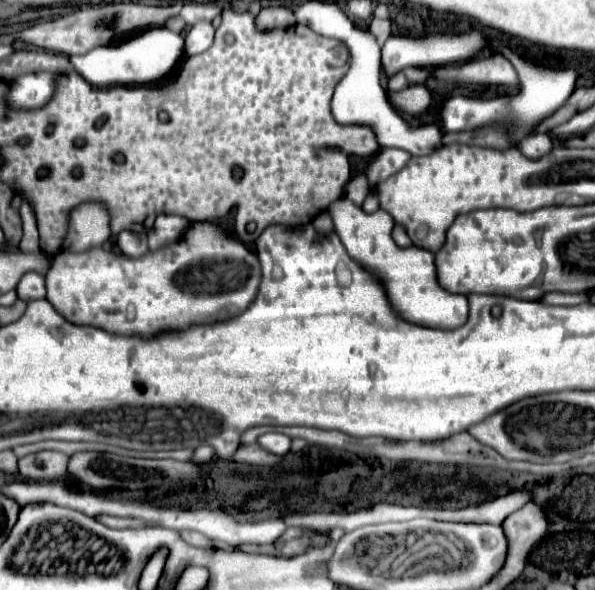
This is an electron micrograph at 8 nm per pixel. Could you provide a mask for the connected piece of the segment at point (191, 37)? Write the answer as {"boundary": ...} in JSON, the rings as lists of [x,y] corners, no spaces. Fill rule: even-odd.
{"boundary":[[[198,22],[186,34],[186,56],[208,50],[214,42],[214,26],[210,22]]]}

